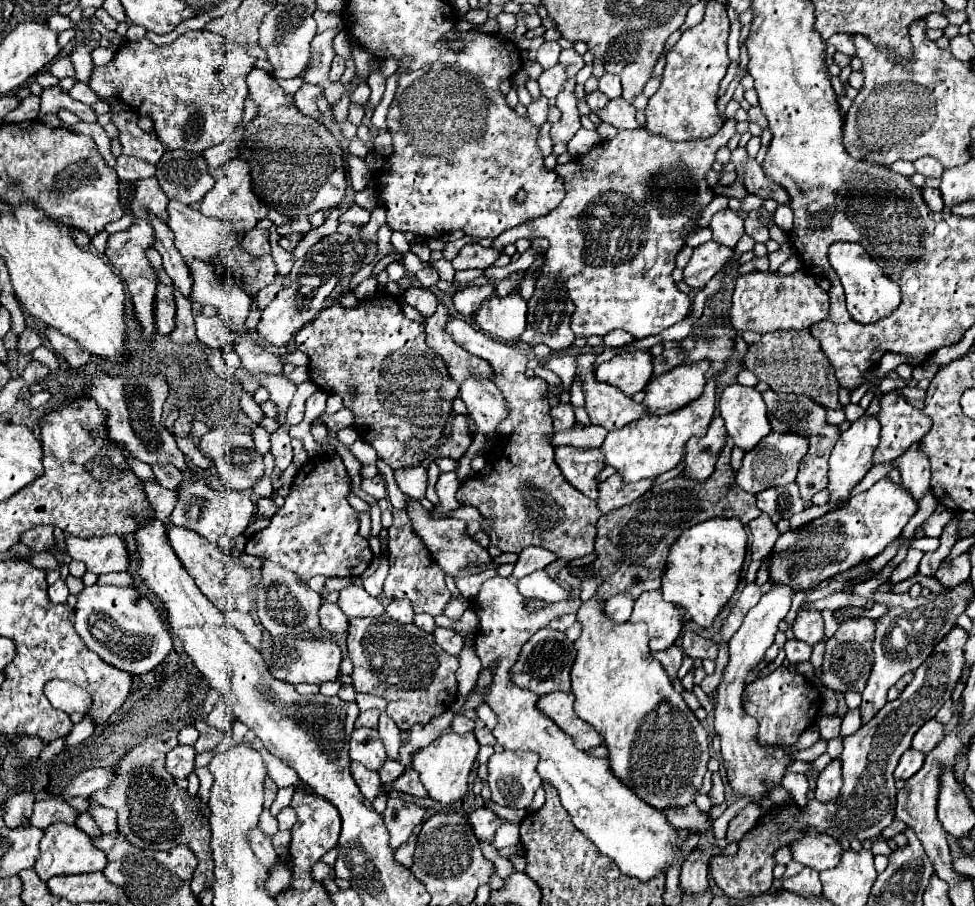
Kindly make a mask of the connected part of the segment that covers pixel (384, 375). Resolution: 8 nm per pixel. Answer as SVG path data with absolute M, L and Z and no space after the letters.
M380 293L380 299L372 297L360 301L352 309L342 305L322 309L322 313L310 321L310 325L304 325L298 331L298 337L294 337L296 349L310 357L310 379L326 393L336 393L344 399L344 407L348 407L356 417L354 427L358 435L368 441L392 469L414 467L428 459L430 451L446 431L452 403L460 389L450 377L442 357L426 345L422 325L422 321L410 321L404 317L398 297Z

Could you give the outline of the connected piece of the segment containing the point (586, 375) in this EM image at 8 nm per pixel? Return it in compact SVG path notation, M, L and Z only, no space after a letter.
M598 353L576 355L576 377L582 381L586 413L592 425L600 425L612 431L614 427L620 429L622 425L648 415L642 403L632 401L618 387L610 387L608 383L596 381L594 375L596 357Z

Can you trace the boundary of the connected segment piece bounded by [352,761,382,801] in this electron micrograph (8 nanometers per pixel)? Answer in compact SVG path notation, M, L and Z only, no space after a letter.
M352 761L352 775L354 775L362 795L368 801L374 801L376 795L382 791L382 783L380 783L378 773L370 773L370 769L366 769L364 765L358 765L356 761Z

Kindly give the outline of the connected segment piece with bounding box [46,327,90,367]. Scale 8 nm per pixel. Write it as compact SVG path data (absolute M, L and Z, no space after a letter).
M46 327L46 339L50 341L52 345L52 351L58 351L60 357L70 363L72 367L80 367L80 365L86 365L88 359L90 359L90 353L86 353L86 349L74 341L72 337L68 335L62 335L58 329L54 327Z

